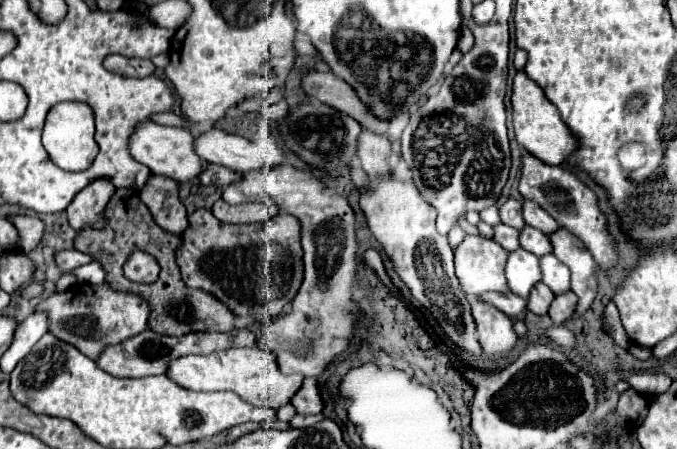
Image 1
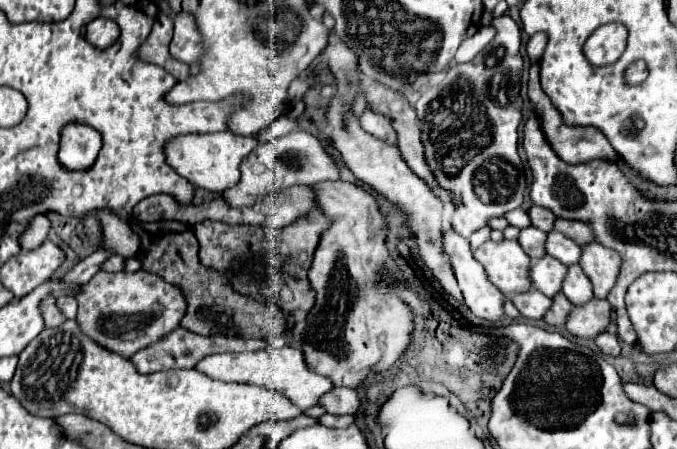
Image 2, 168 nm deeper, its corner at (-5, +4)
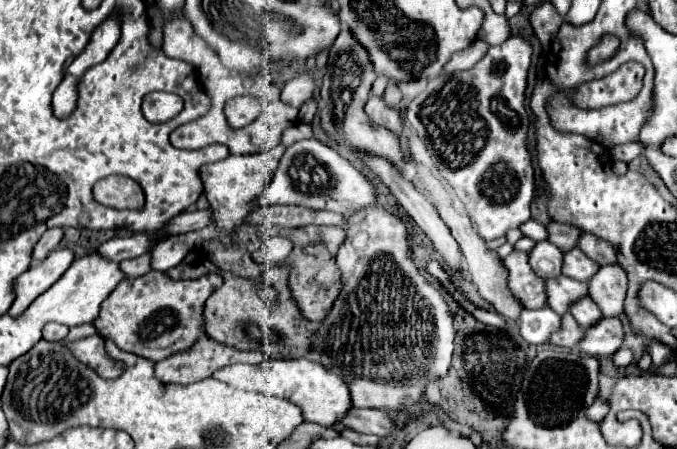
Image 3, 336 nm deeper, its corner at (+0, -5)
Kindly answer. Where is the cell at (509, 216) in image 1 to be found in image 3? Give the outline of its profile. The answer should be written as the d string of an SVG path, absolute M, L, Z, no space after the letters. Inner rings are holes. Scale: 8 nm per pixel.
M550 223L548 225L548 241L554 243L556 247L560 247L562 251L570 251L578 245L578 239L582 235L582 231L574 225L568 225L568 223Z

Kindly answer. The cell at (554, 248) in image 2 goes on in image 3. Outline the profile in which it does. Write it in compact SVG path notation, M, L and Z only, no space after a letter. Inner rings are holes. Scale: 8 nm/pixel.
M574 247L574 251L566 251L566 267L562 269L564 275L578 281L590 281L598 269L600 265L586 257L582 251L578 251L578 247Z

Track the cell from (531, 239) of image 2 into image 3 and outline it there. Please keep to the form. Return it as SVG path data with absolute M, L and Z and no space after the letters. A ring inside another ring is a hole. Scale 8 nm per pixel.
M540 241L530 251L530 265L532 265L534 273L542 279L558 277L562 273L562 265L564 265L564 253L550 241Z

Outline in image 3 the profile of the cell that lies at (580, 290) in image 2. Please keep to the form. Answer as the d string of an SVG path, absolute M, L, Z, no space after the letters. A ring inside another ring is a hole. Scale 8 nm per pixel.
M590 297L580 299L578 303L574 303L570 313L574 315L574 319L578 321L578 325L582 329L590 329L592 325L596 325L602 319L602 311L598 309L598 305Z

